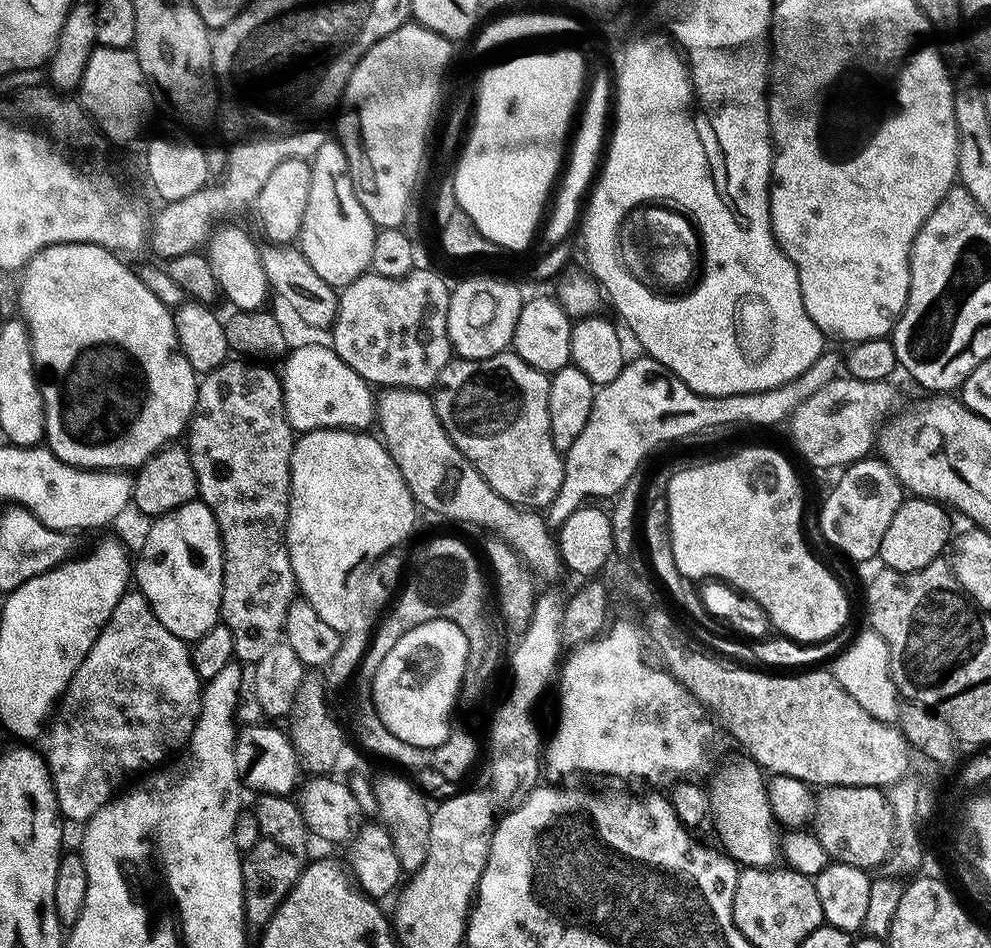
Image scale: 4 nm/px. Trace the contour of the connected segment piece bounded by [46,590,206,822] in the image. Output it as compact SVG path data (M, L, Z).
M129 591L124 600L118 602L110 622L94 642L86 662L82 662L68 687L62 701L64 716L55 717L46 736L46 759L48 769L52 771L61 817L68 822L91 820L121 791L119 788L131 776L163 765L160 763L170 759L179 748L187 749L204 710L205 691L192 661L191 647L185 641L174 638L174 634L162 626L143 594Z

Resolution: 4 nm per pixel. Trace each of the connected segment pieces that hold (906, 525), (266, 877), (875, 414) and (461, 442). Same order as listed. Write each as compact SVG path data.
M920 497L905 499L882 540L879 561L883 561L889 571L898 573L917 573L918 570L932 565L947 551L952 542L950 522L945 512L945 507L936 501L923 500Z
M283 796L259 797L254 815L260 826L260 840L242 862L244 880L245 919L252 927L265 927L285 902L294 885L307 868L310 833L303 809L294 800Z
M839 378L814 394L790 419L792 440L801 458L816 468L843 470L849 464L871 457L886 421L897 411L894 385Z
M512 350L498 354L489 360L461 360L456 358L442 370L442 374L434 387L434 399L437 416L441 420L442 426L448 431L449 438L453 440L454 446L477 468L478 474L489 483L502 499L525 510L548 510L551 507L559 491L562 490L565 457L554 446L554 434L550 434L549 373L540 372L538 369L535 369L534 366L528 365L523 358L516 355Z

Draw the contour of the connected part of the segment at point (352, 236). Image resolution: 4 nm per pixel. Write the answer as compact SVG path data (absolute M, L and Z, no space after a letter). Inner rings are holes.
M339 142L324 144L310 160L310 165L309 205L298 247L323 282L343 290L370 272L378 229L358 198L352 175L348 173L348 159Z

